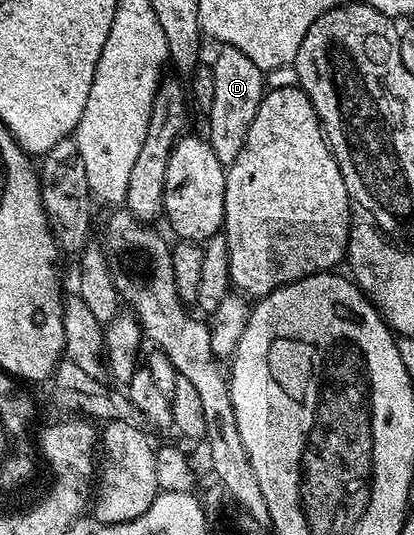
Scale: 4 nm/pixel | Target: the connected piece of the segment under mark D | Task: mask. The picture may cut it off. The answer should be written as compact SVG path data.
M225 45L219 50L221 51L211 63L214 76L214 99L212 108L206 113L206 119L208 119L206 137L219 162L227 168L241 152L246 132L249 131L249 126L257 115L266 92L266 82L263 71L260 71L244 52Z

